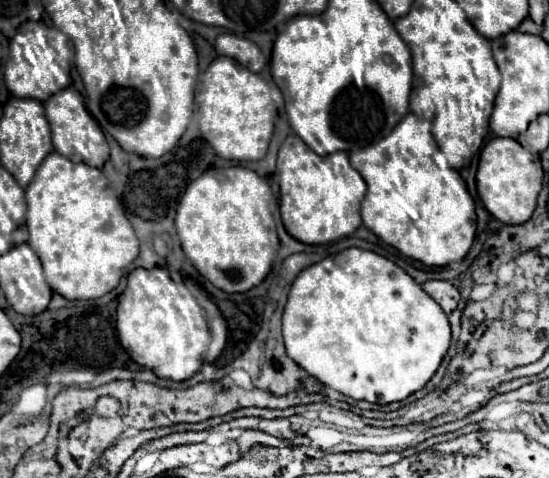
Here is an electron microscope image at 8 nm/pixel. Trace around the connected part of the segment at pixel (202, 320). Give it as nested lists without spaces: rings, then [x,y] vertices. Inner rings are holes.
[[[161,267],[129,273],[127,289],[118,297],[116,331],[135,363],[173,381],[189,379],[205,362],[213,363],[228,339],[227,323],[219,307],[201,286],[190,277]]]

